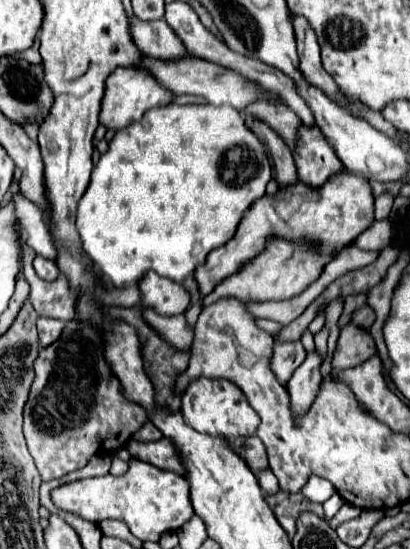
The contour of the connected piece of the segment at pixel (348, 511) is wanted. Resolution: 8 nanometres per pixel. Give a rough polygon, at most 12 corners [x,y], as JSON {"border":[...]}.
{"border":[[344,503],[330,519],[336,529],[340,523],[356,519],[362,509]]}

